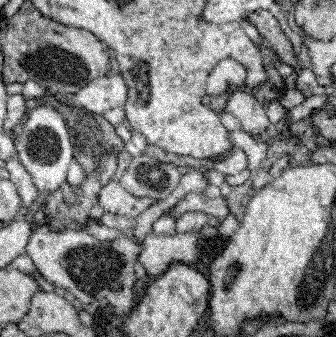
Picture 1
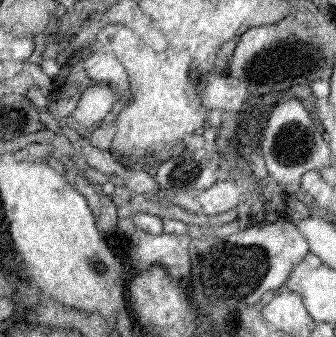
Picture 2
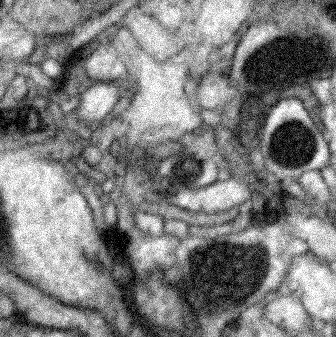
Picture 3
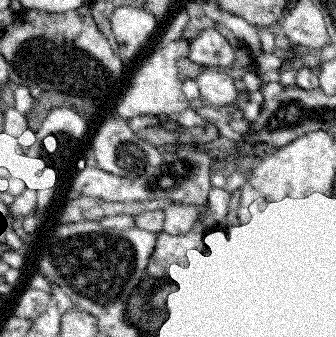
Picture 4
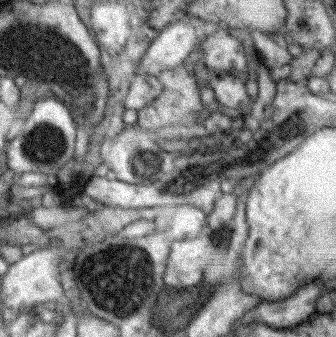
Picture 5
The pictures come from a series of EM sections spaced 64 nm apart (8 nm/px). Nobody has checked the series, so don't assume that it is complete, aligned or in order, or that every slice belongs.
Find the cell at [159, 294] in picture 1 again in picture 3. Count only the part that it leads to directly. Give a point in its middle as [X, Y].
[158, 303]

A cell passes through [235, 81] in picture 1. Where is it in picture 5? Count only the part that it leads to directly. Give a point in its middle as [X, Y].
[221, 52]

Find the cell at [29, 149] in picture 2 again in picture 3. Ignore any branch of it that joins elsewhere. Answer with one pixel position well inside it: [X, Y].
[51, 151]

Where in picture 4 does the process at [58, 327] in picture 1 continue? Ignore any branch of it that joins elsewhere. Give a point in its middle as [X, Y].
[29, 304]

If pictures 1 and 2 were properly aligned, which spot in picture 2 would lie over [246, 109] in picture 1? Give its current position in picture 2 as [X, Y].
[89, 109]

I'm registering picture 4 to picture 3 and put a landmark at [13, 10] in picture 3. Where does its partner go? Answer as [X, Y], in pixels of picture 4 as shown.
[308, 1]

